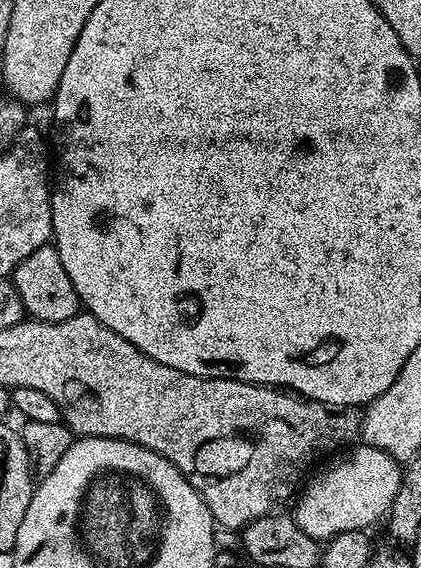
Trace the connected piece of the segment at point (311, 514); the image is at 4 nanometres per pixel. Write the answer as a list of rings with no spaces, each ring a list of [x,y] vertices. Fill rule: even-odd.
[[[359,444],[352,454],[347,454],[336,466],[319,474],[307,487],[302,487],[298,495],[299,503],[293,509],[295,523],[305,532],[305,536],[316,540],[326,540],[341,532],[366,531],[374,522],[382,523],[391,513],[393,496],[401,488],[404,467],[389,452]]]

